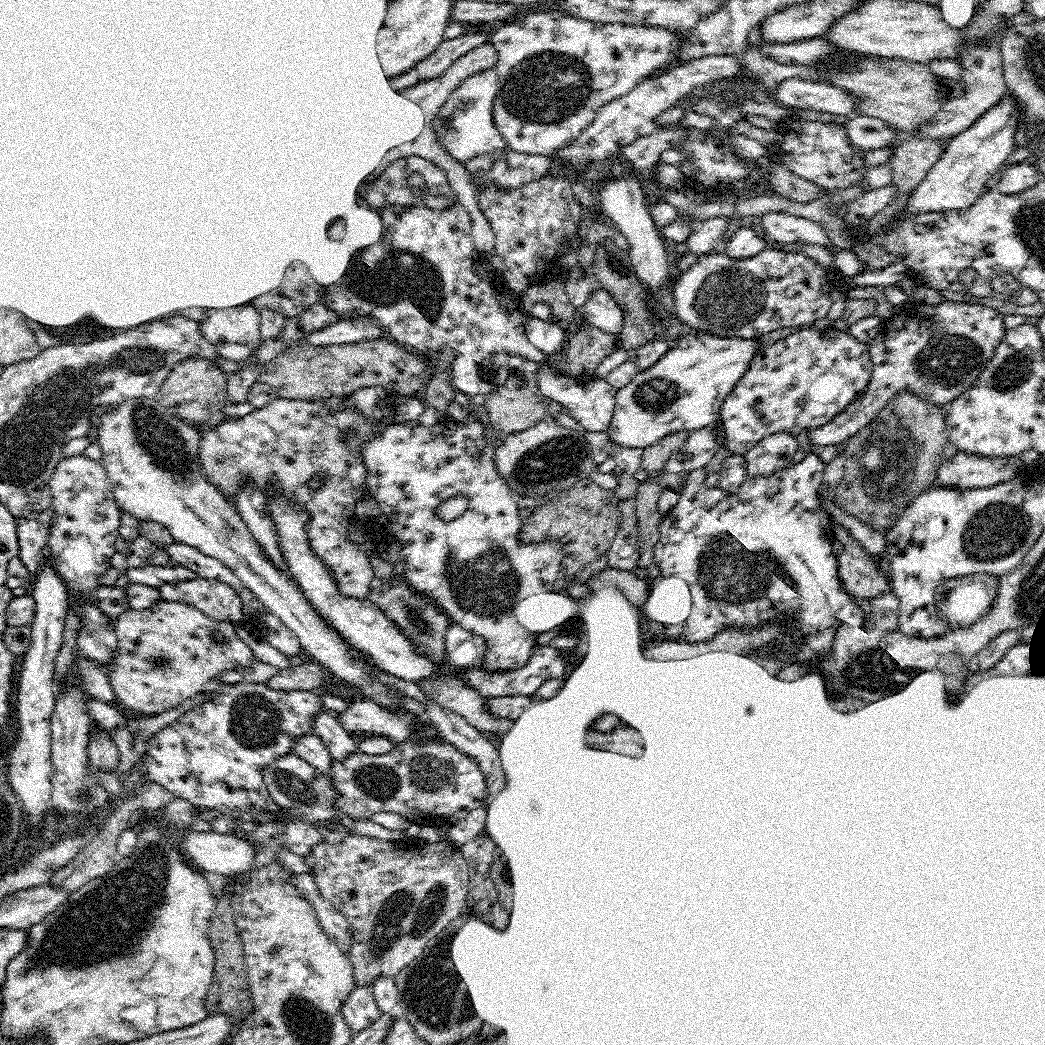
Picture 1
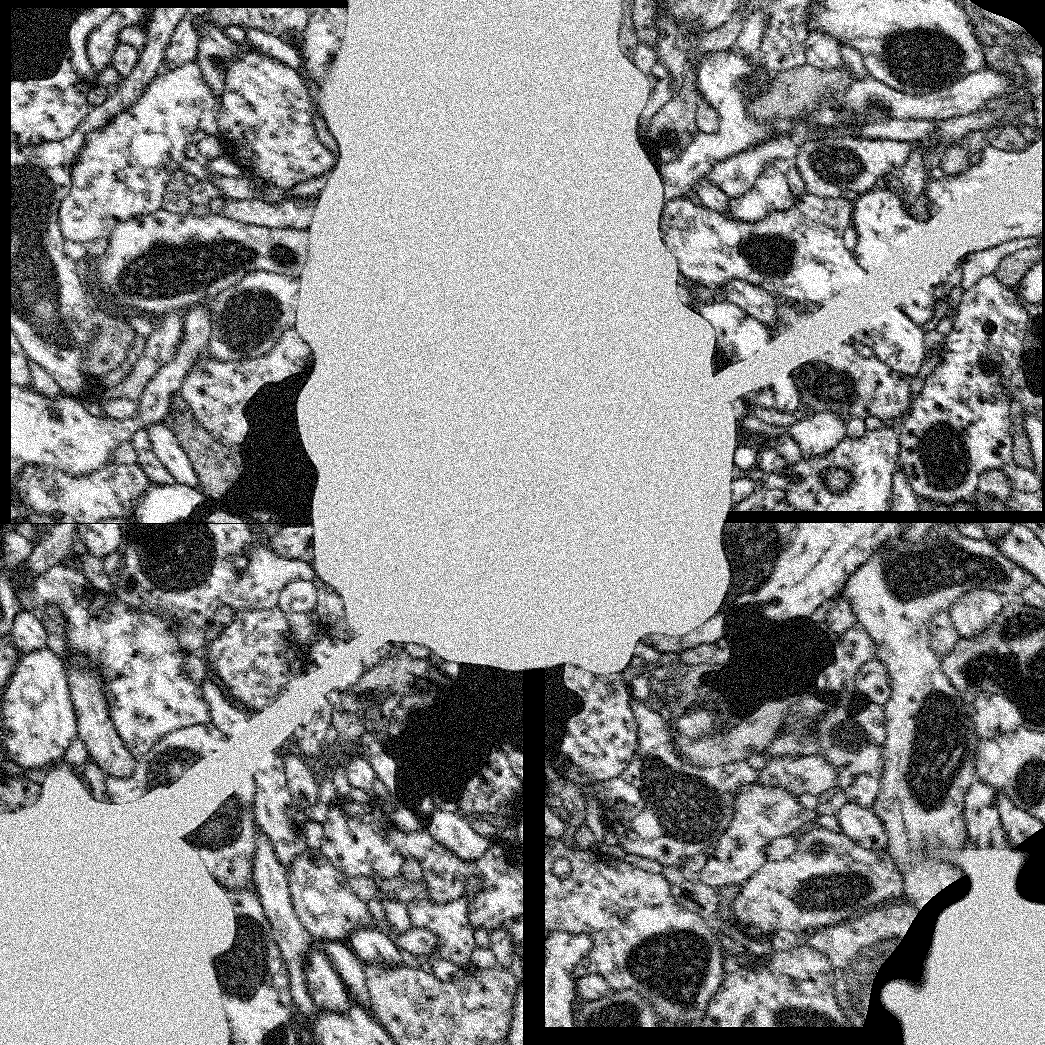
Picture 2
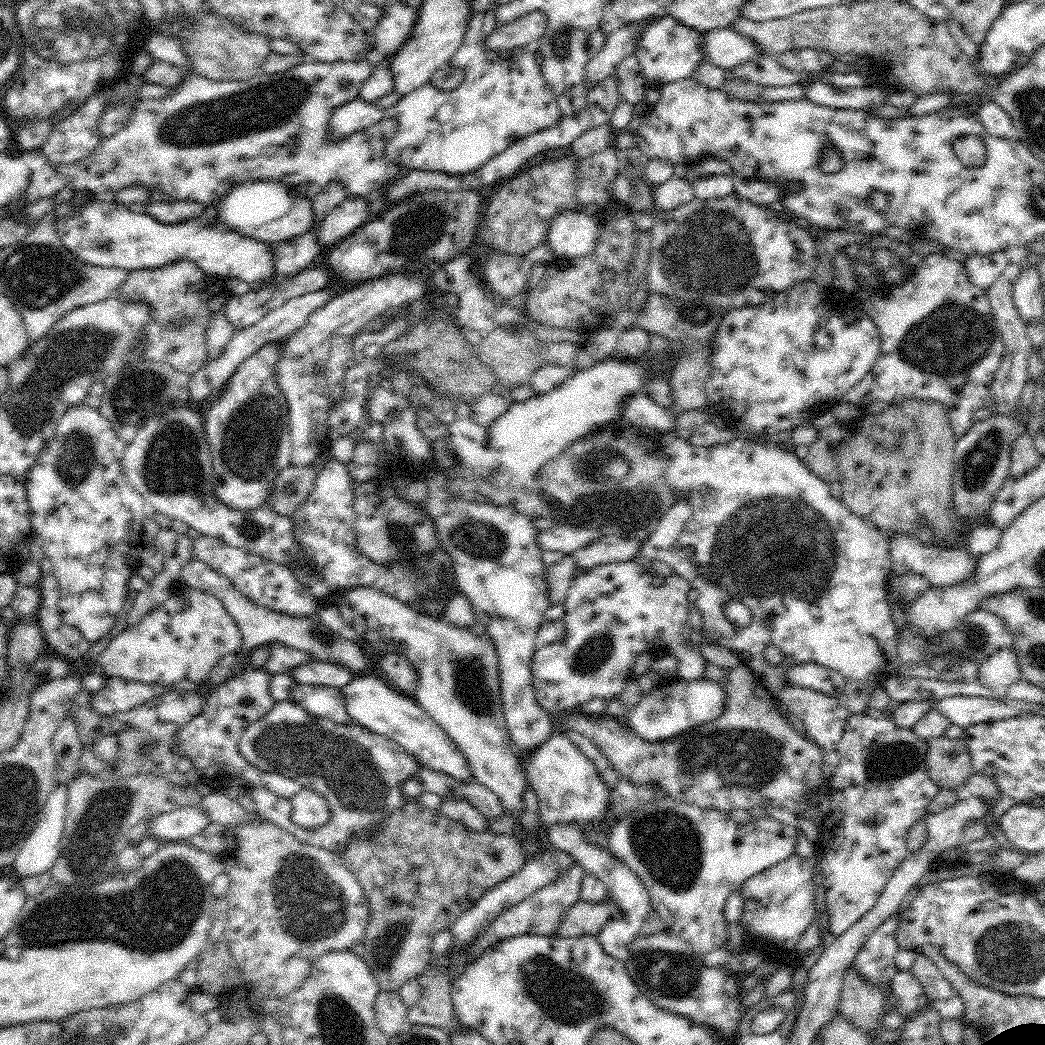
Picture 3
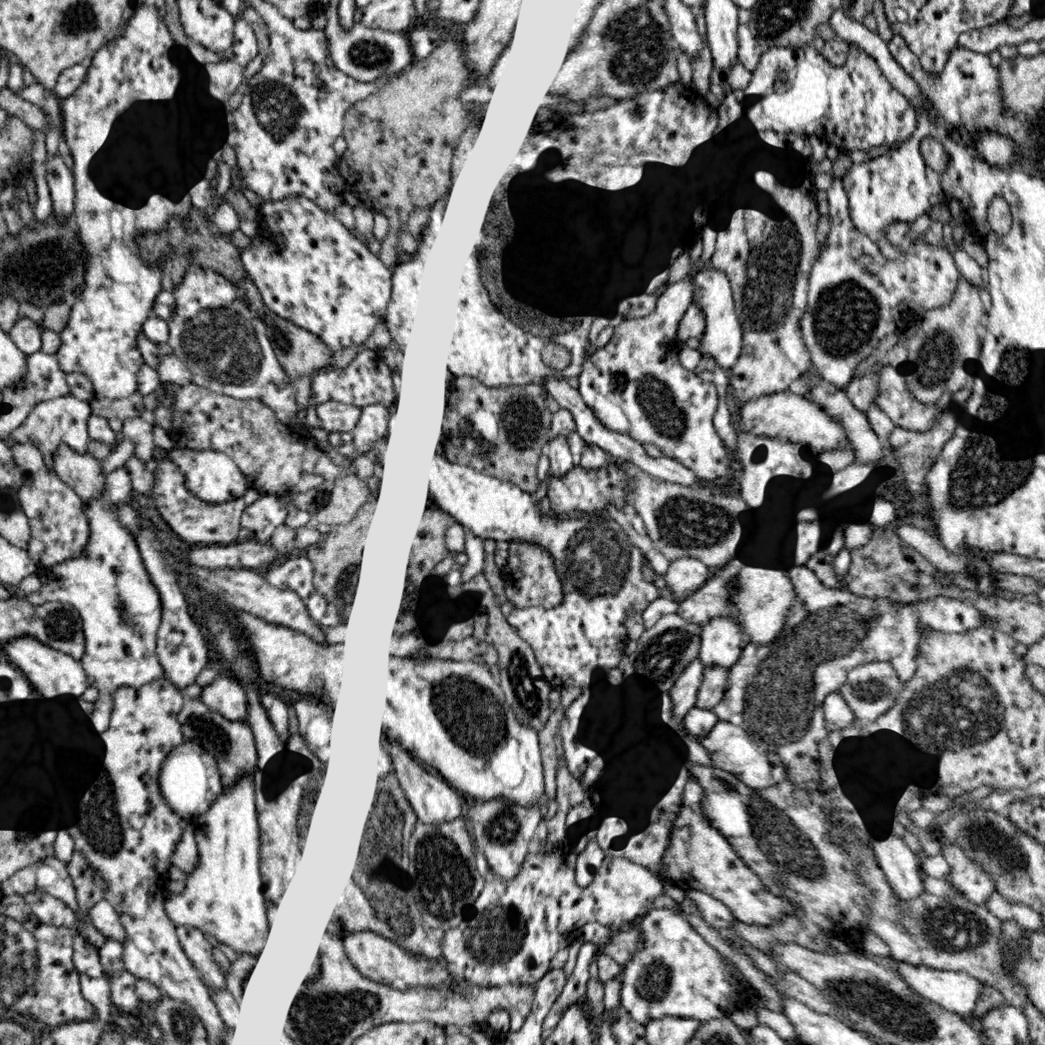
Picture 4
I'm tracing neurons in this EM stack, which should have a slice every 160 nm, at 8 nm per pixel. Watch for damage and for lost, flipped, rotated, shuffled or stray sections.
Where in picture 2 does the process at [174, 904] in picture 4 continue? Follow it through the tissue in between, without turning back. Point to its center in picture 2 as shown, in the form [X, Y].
[24, 426]

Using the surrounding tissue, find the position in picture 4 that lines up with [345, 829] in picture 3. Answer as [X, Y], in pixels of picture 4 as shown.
[877, 660]

